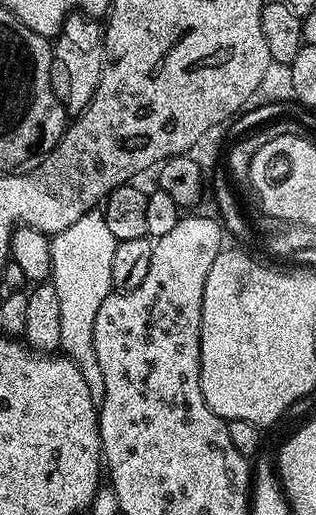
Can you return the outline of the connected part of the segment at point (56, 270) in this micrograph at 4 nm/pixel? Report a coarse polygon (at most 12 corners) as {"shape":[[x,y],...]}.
{"shape":[[102,209],[51,238],[62,353],[102,403],[93,348],[113,293],[115,237]]}

